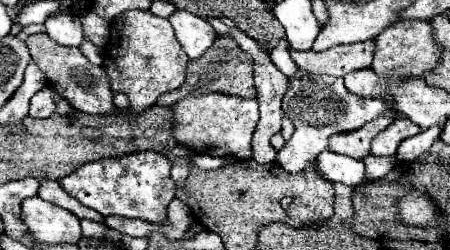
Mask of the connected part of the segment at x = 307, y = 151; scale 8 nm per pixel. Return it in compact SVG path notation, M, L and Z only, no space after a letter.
M304 74L302 78L290 80L282 100L282 110L294 122L296 132L286 142L286 146L278 152L276 162L290 174L298 174L300 170L306 170L308 166L312 166L312 162L316 160L316 154L328 148L330 134L358 130L360 126L364 126L366 122L372 122L378 116L398 118L398 114L390 110L384 100L368 100L348 92L344 86L344 78L312 76L312 74Z

